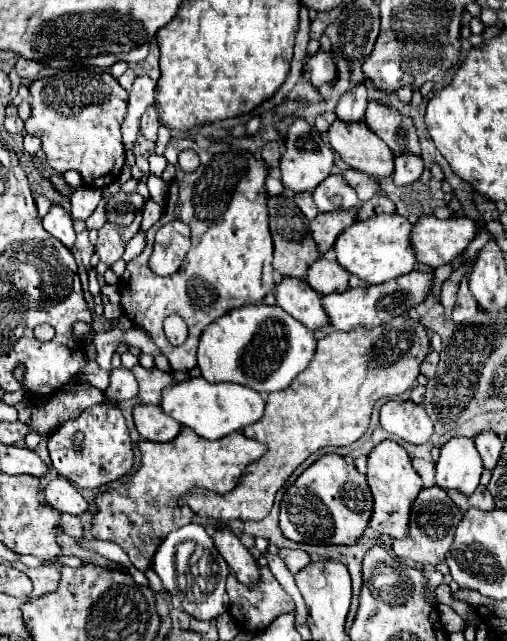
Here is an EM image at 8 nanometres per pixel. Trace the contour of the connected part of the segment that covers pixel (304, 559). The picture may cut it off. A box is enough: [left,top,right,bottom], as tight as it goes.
[280,550,312,574]

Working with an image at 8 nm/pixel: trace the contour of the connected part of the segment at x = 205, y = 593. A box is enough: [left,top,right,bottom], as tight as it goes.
[152,524,230,620]

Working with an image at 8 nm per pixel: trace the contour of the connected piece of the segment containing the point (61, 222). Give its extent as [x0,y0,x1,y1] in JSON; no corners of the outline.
[42,204,76,248]

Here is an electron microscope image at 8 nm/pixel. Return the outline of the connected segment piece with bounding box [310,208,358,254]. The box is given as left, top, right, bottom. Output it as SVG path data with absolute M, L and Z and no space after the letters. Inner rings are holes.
M356 208L340 210L340 212L322 212L318 214L312 224L312 238L318 244L318 250L324 254L328 248L332 248L332 242L336 242L338 234L352 226L356 222Z

